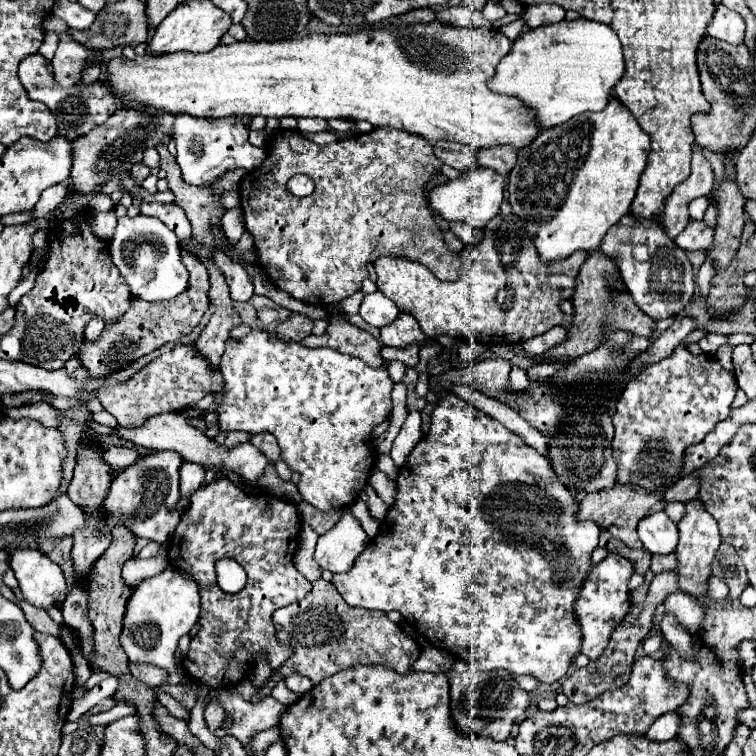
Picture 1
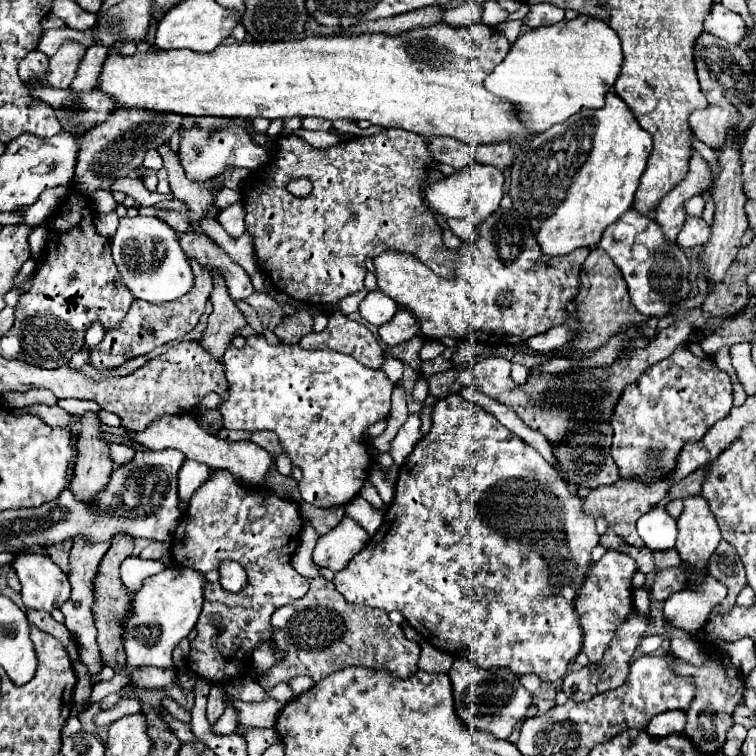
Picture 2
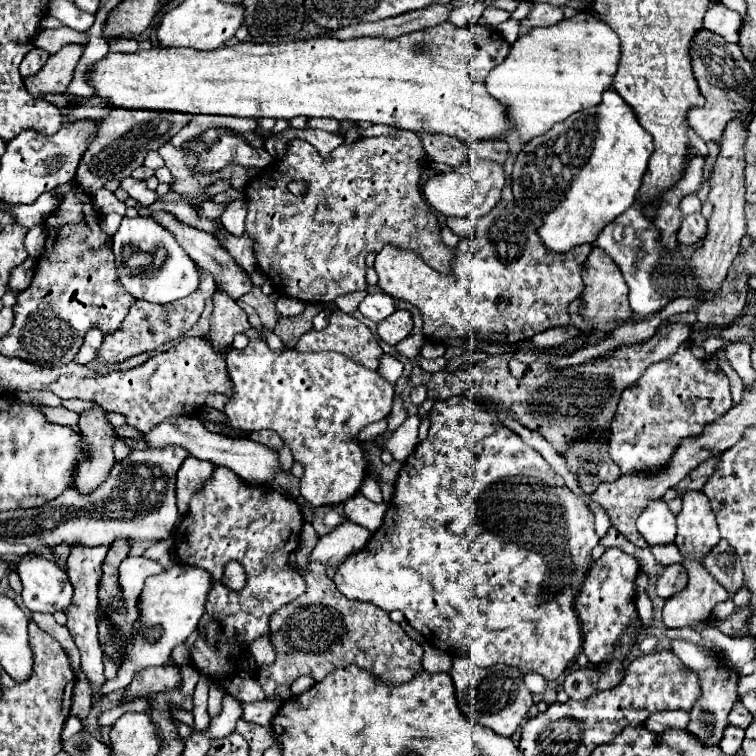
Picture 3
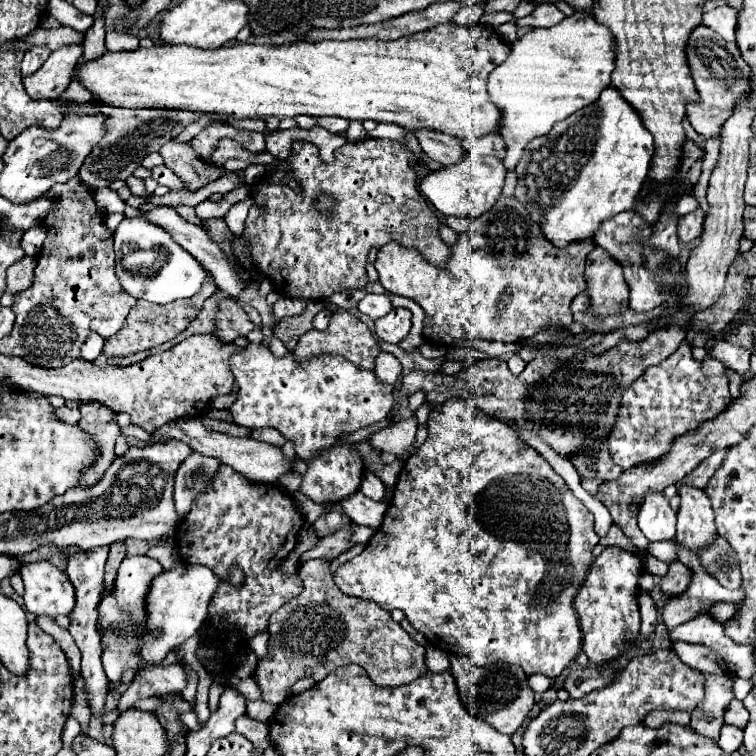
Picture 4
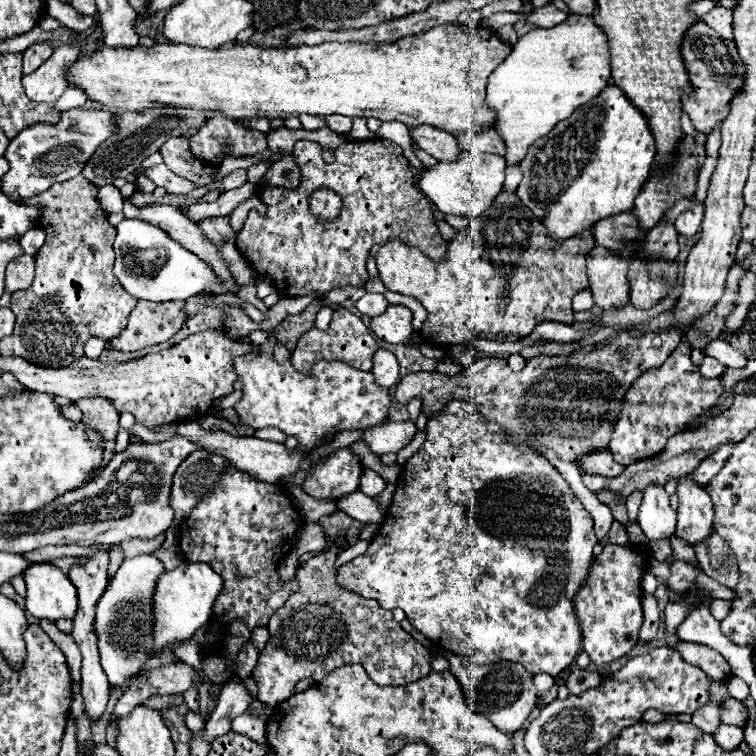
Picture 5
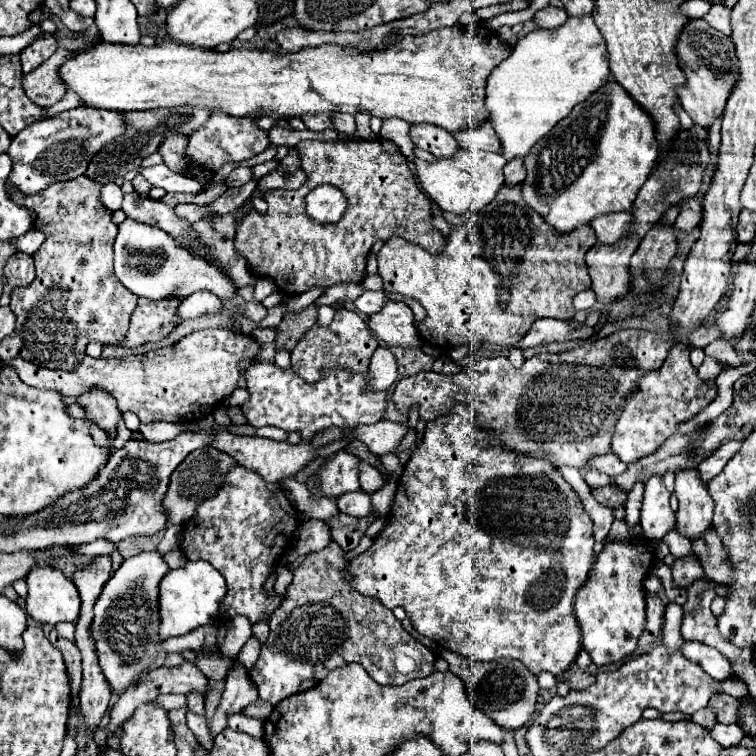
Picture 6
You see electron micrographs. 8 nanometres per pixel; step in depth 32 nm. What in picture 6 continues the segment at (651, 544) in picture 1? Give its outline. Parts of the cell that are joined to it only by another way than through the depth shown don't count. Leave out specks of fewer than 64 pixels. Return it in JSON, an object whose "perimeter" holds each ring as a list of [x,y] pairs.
{"perimeter":[[[650,476],[646,482],[644,504],[640,514],[640,526],[648,540],[662,540],[662,536],[674,526],[676,518],[670,508],[670,492],[660,476]]]}

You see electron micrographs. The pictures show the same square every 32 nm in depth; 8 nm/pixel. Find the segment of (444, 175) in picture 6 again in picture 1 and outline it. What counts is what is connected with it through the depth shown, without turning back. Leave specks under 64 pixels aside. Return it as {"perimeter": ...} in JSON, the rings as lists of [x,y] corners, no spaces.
{"perimeter":[[[474,168],[462,172],[458,178],[438,184],[430,190],[428,202],[430,206],[444,216],[444,220],[462,220],[472,228],[484,228],[484,224],[498,214],[500,202],[504,198],[504,176],[492,172],[490,168]]]}

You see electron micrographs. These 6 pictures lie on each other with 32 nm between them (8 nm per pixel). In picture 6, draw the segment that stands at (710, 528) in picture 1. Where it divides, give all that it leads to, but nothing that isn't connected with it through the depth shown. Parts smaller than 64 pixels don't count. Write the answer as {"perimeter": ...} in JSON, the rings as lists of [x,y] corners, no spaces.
{"perimeter":[[[698,466],[676,470],[674,494],[680,500],[676,512],[678,530],[690,540],[704,534],[704,530],[712,526],[714,504],[712,496],[708,496],[706,482],[700,480]]]}

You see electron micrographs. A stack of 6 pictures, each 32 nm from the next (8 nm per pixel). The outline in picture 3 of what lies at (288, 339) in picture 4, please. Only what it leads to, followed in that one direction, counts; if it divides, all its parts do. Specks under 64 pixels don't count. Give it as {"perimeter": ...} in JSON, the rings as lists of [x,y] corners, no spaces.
{"perimeter":[[[306,304],[302,314],[292,316],[292,318],[280,318],[274,328],[274,334],[284,342],[286,348],[294,348],[298,338],[302,334],[306,334],[308,330],[312,330],[312,318],[320,310],[322,310],[322,306],[318,306],[318,304]]]}

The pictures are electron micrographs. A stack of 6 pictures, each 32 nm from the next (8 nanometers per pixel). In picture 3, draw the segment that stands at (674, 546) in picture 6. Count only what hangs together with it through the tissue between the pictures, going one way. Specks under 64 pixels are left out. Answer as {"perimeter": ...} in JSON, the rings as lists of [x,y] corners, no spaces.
{"perimeter":[[[684,556],[684,558],[682,558],[682,564],[686,566],[686,570],[688,570],[688,574],[690,574],[690,582],[688,582],[688,588],[684,588],[680,594],[668,598],[666,604],[664,604],[664,608],[662,608],[662,618],[664,618],[664,624],[666,624],[668,628],[688,626],[690,622],[696,624],[698,620],[702,620],[704,610],[708,610],[708,616],[710,616],[712,608],[714,608],[718,602],[724,602],[724,600],[730,600],[730,598],[734,600],[736,606],[746,606],[746,602],[748,602],[748,598],[750,598],[748,590],[742,588],[740,592],[734,592],[734,596],[732,596],[724,586],[720,586],[720,584],[702,568],[702,564],[700,564],[698,560]]]}

